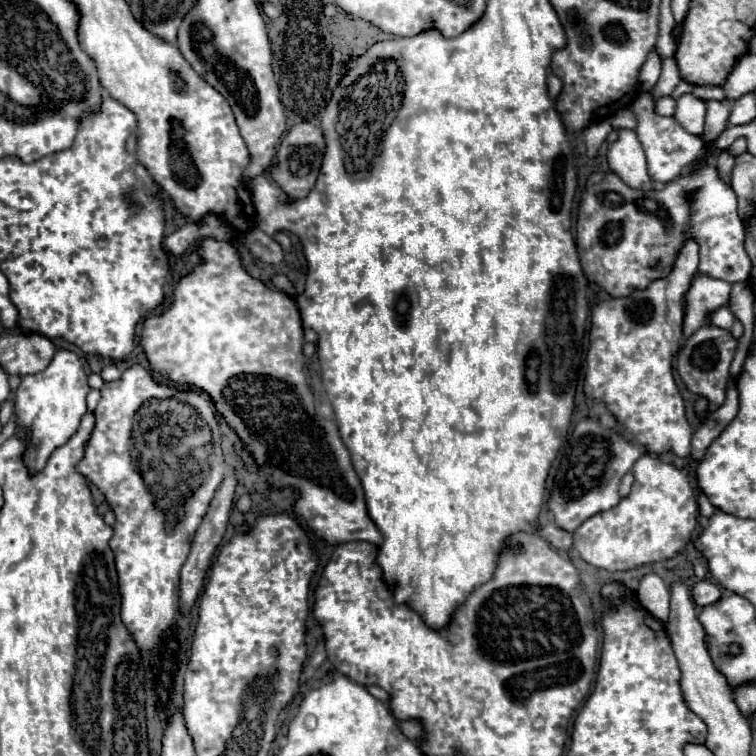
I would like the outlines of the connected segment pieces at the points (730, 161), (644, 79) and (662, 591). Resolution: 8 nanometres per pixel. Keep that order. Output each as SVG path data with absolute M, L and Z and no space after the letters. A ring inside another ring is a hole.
M725 151L717 156L716 165L718 165L718 173L722 173L722 177L726 177L726 181L730 181L730 171L735 165L735 158Z
M652 51L652 53L648 55L642 71L640 71L640 77L638 77L640 89L642 89L642 91L652 91L652 87L656 85L658 77L660 77L660 71L662 71L662 61L660 61L658 53Z
M654 573L644 575L640 579L640 587L636 591L636 597L646 611L650 611L656 619L666 623L666 617L670 611L670 593L658 575L654 575Z

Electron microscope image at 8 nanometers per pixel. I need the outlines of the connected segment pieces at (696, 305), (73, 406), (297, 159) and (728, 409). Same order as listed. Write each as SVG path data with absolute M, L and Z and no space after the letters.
M702 273L696 275L690 291L686 293L686 317L684 317L684 335L690 337L702 325L708 325L708 313L728 303L732 285L726 281L710 279Z
M58 349L56 355L52 357L50 365L34 375L26 375L16 391L16 417L18 417L18 425L22 431L26 431L30 435L30 447L26 451L26 465L32 471L38 471L46 465L50 453L58 447L64 445L78 429L82 415L86 413L86 395L88 395L90 387L88 387L88 375L84 371L84 363L80 361L80 357L74 351L68 349Z
M298 123L294 125L286 137L282 139L278 153L276 153L276 165L272 167L272 179L280 185L280 189L290 197L290 199L304 199L310 189L316 183L318 177L318 169L322 163L322 155L324 155L324 137L322 137L322 129L312 125L312 123Z
M730 379L724 405L718 407L714 413L710 413L706 423L692 436L691 459L700 459L704 456L706 447L726 429L726 425L736 417L736 413L738 413L738 389L736 379Z

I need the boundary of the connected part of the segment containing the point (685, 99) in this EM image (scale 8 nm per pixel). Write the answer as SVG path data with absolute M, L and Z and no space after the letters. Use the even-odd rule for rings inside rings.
M682 95L676 105L674 117L680 121L680 125L692 133L702 135L704 133L704 117L706 117L706 105L702 99L696 99L694 95Z

